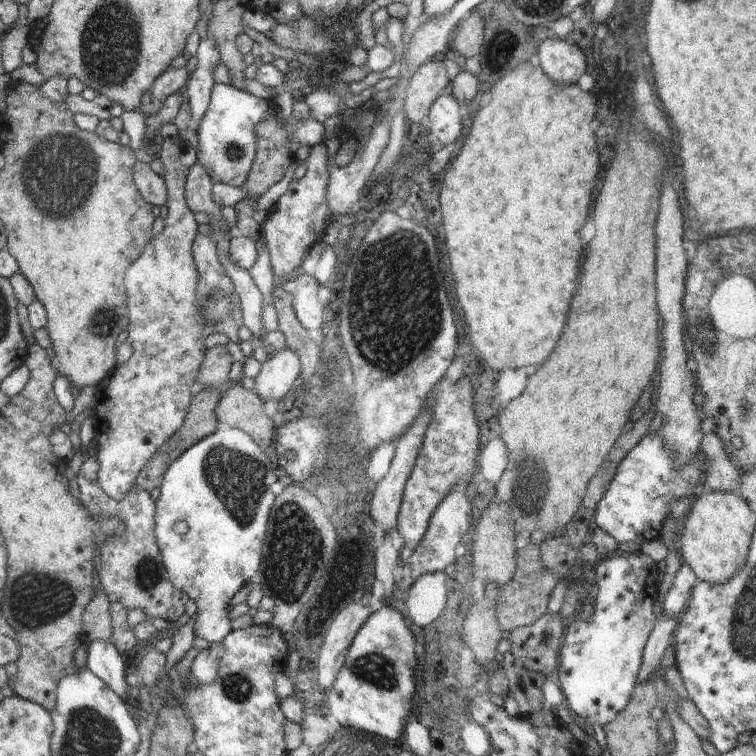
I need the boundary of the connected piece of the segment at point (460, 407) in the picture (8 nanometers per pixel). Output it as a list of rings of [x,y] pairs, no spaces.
[[[467,374],[460,377],[458,381],[452,382],[445,378],[437,381],[435,387],[425,398],[425,406],[431,411],[431,421],[426,429],[420,452],[415,460],[414,468],[405,484],[401,509],[397,516],[397,530],[404,538],[405,546],[414,550],[423,539],[427,531],[430,519],[446,495],[459,482],[466,480],[470,483],[475,473],[475,462],[479,444],[478,418],[475,416],[475,392],[470,386],[470,379]]]

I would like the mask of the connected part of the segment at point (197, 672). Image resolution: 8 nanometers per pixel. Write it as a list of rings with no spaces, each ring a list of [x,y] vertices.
[[[211,642],[209,647],[200,646],[199,653],[191,664],[191,678],[200,685],[212,684],[219,669],[219,660],[224,654],[224,642]]]

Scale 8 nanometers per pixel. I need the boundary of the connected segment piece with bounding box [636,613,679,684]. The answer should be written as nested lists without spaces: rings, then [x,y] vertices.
[[[664,613],[656,618],[656,626],[654,626],[654,630],[652,630],[644,648],[640,673],[638,674],[636,684],[642,684],[648,678],[655,676],[654,670],[660,666],[662,656],[664,656],[669,648],[672,632],[677,629],[678,624],[679,619],[668,618]]]

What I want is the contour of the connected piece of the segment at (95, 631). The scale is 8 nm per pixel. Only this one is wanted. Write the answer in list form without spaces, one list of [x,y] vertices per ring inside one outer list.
[[[99,584],[96,588],[97,593],[93,594],[93,599],[87,604],[83,612],[83,629],[87,641],[100,639],[107,643],[111,640],[111,612],[110,602],[103,593]]]

